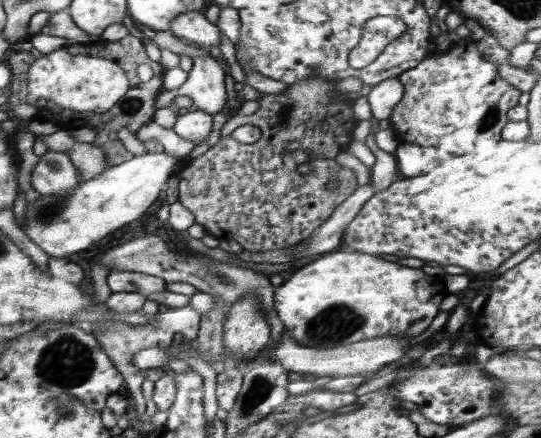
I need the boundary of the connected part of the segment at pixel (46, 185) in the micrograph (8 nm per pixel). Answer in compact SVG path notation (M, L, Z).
M47 151L40 157L31 182L39 194L72 194L78 185L75 166L67 153Z

